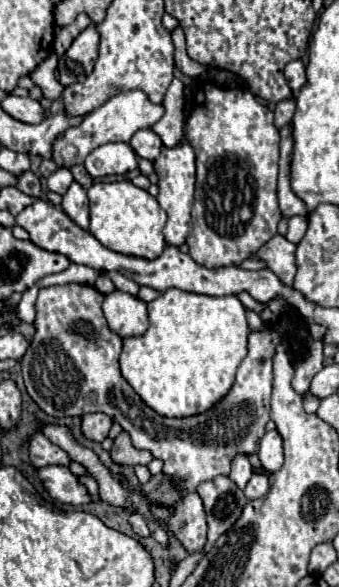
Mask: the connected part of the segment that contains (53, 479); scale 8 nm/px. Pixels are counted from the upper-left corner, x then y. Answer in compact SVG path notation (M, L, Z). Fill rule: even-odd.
M43 467L39 469L39 479L43 481L49 495L61 503L85 505L99 501L93 497L85 485L79 483L79 477L69 471L69 467Z

